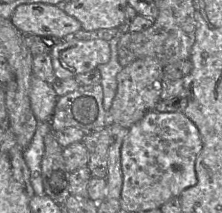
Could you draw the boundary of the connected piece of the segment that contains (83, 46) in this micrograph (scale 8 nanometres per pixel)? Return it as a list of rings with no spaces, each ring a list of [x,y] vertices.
[[[61,39],[50,51],[57,79],[74,78],[96,69],[110,60],[109,42],[104,39]]]

